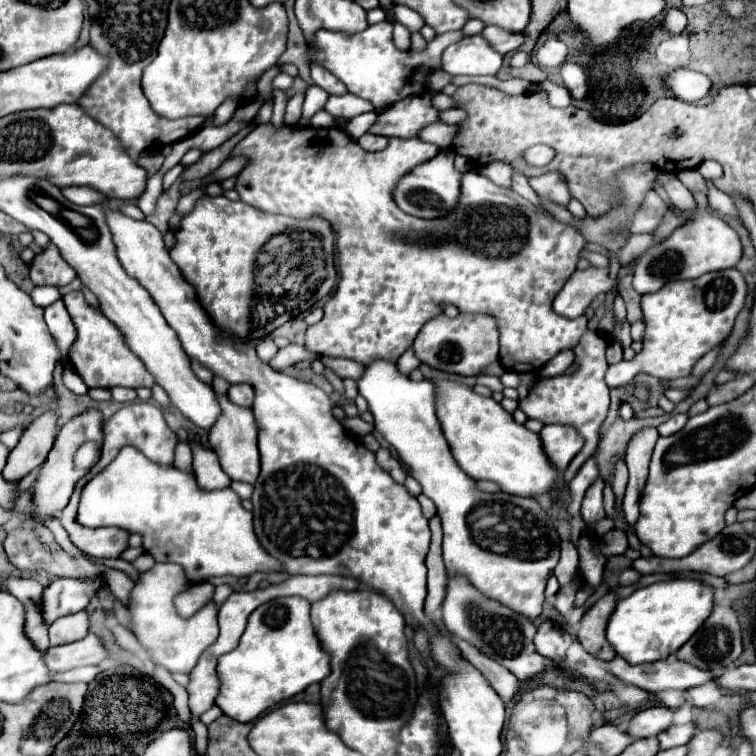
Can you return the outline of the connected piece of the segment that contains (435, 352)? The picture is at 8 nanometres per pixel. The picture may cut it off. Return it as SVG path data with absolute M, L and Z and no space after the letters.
M445 314L429 320L417 334L413 342L415 356L441 372L461 374L461 376L477 376L483 366L497 360L499 352L499 332L493 316L485 314L459 314L457 318L447 318Z

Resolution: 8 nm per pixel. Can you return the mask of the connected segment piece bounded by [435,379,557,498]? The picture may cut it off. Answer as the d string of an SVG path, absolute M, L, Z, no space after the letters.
M442 379L435 382L437 388L437 418L441 422L443 434L451 446L453 458L465 474L473 480L489 480L499 484L507 494L517 496L541 496L547 494L555 480L557 472L547 454L543 452L543 442L523 424L517 424L509 412L501 408L493 398L475 394L469 386Z

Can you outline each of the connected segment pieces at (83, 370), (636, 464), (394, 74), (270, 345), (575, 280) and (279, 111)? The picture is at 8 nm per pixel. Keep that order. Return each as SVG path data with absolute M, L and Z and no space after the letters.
M67 292L63 296L63 302L77 328L77 340L75 340L75 346L71 348L69 362L77 370L77 374L83 378L87 388L115 388L115 386L151 388L155 384L145 364L127 348L123 334L115 328L115 324L111 324L111 320L107 320L101 314L99 308L89 306L79 292Z
M645 428L645 430L639 430L627 446L625 462L629 468L629 484L627 484L627 492L625 492L625 500L623 500L623 514L630 525L627 532L628 544L631 544L629 534L635 536L632 528L639 518L639 498L641 498L645 482L647 482L647 472L649 472L647 468L649 468L651 452L653 452L657 438L659 438L659 434L655 428Z
M379 22L369 26L365 32L355 36L345 36L341 32L319 30L315 32L313 46L307 50L307 62L319 64L337 76L351 94L369 100L375 108L387 108L397 100L403 100L411 94L421 94L425 90L423 78L441 68L441 56L447 46L459 42L461 32L447 32L440 40L439 35L427 44L422 52L397 50L391 42L391 22Z
M263 338L259 344L257 344L257 354L263 362L269 362L275 354L277 354L277 344L271 340L271 338Z
M589 266L571 274L563 290L553 300L553 310L567 318L577 318L585 314L587 306L599 292L613 292L615 282L609 276L609 266Z
M275 90L272 94L273 101L273 115L271 123L277 128L284 126L285 106L287 104L287 97L282 90Z

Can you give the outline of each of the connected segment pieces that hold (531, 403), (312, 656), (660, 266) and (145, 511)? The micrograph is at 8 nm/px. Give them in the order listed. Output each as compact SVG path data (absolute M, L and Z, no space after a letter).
M587 328L585 334L581 336L579 344L573 348L577 370L573 374L563 374L563 376L539 380L529 390L529 396L519 402L519 408L529 418L537 418L543 424L573 424L583 434L585 446L571 460L571 464L565 472L565 482L569 482L577 474L581 464L595 454L599 438L601 438L601 426L603 426L603 422L607 418L607 410L609 410L609 388L603 382L605 370L609 366L607 360L605 360L607 346L609 346L609 340L599 330L589 330Z
M301 596L277 598L277 606L263 604L251 612L239 646L217 664L221 680L215 706L239 722L259 718L267 708L303 692L309 684L329 676L329 656L319 648L319 640L309 620L311 604Z
M699 210L691 216L691 220L677 228L665 242L649 248L639 256L633 274L633 290L639 294L657 292L665 282L683 280L683 278L699 278L711 270L725 270L733 268L743 254L743 246L739 234L719 216L711 216L705 210Z
M125 446L103 472L85 484L79 500L77 522L87 528L119 526L129 532L139 532L143 536L145 552L149 552L155 562L177 562L183 566L191 582L215 576L245 578L255 572L285 572L285 568L279 568L279 560L263 552L263 546L253 532L253 514L241 506L241 498L231 488L203 492L195 486L193 476L179 472L175 466L159 466L133 446Z

